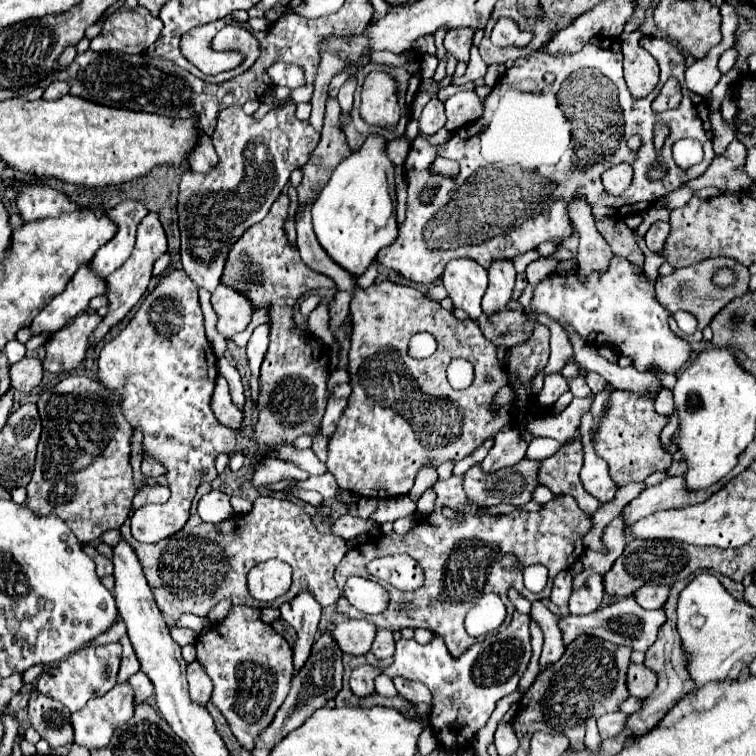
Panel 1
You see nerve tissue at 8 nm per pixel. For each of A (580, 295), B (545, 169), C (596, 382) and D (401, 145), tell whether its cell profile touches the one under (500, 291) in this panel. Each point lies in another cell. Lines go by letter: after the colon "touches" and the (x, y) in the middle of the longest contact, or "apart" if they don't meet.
A: apart
B: touches (499, 259)
C: apart
D: apart

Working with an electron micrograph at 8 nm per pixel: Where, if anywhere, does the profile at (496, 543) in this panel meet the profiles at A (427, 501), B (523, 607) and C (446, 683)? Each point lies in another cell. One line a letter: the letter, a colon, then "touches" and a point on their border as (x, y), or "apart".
A: touches (433, 505)
B: touches (522, 595)
C: touches (448, 648)

